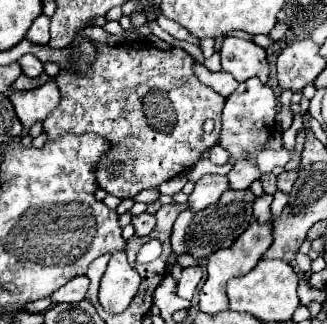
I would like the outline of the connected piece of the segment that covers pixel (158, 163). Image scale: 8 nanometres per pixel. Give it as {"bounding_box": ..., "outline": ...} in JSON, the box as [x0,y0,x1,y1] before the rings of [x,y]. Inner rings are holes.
{"bounding_box":[43,42,225,198],"outline":[[[123,42],[123,44],[115,44],[115,46],[107,46],[107,44],[95,44],[97,48],[97,58],[95,58],[95,64],[91,66],[91,70],[83,76],[79,74],[73,74],[69,70],[61,70],[55,78],[57,86],[59,86],[59,92],[61,92],[61,100],[59,100],[59,106],[45,118],[43,122],[43,128],[49,136],[49,140],[55,140],[57,136],[65,136],[69,132],[75,132],[75,134],[85,134],[85,132],[95,132],[99,136],[107,136],[107,140],[113,144],[113,148],[103,156],[103,160],[99,162],[99,168],[97,168],[97,182],[103,190],[107,190],[109,194],[117,196],[117,198],[133,198],[135,194],[139,194],[141,190],[149,190],[149,188],[157,188],[159,184],[171,180],[173,176],[179,176],[183,172],[187,172],[197,160],[199,156],[205,152],[205,146],[213,146],[217,140],[219,140],[219,132],[221,132],[221,112],[223,112],[223,104],[225,104],[225,98],[221,94],[217,94],[213,88],[201,84],[197,80],[197,76],[193,74],[193,58],[183,50],[183,48],[171,48],[171,50],[159,50],[155,48],[151,42]],[[211,118],[215,120],[215,130],[211,134],[205,134],[203,132],[203,122]]]}

